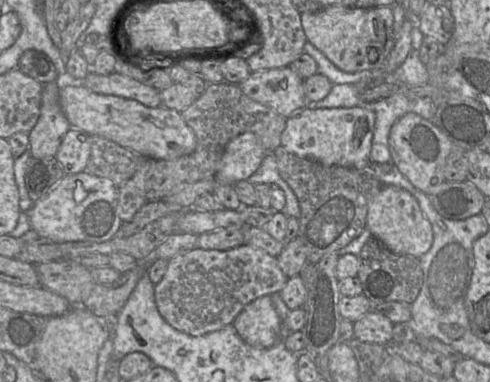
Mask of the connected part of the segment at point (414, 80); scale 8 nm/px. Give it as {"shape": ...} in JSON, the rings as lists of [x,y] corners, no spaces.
{"shape":[[[418,27],[411,31],[412,49],[405,61],[392,73],[384,75],[383,82],[393,83],[397,86],[421,86],[429,83],[427,67],[419,58],[419,49],[424,39]]]}

